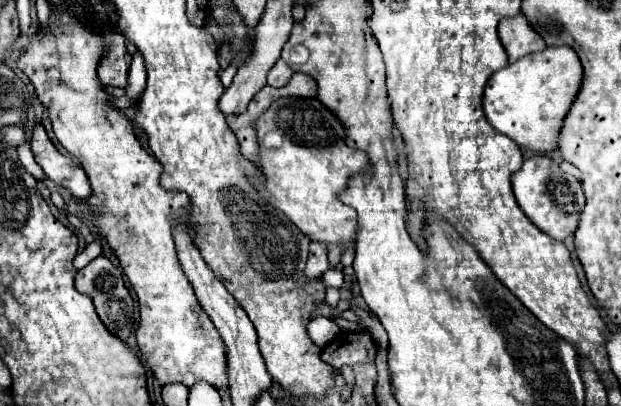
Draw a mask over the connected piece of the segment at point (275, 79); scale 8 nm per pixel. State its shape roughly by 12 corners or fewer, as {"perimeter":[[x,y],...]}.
{"perimeter":[[280,58],[268,72],[268,86],[280,88],[292,78],[290,66]]}

